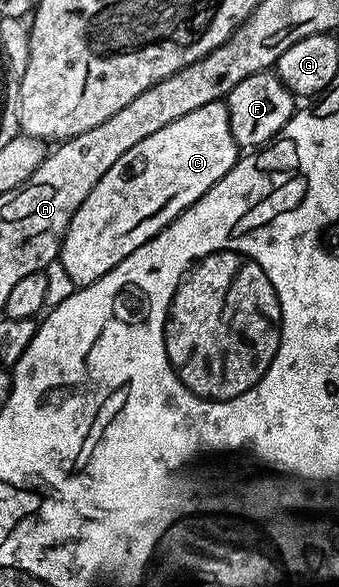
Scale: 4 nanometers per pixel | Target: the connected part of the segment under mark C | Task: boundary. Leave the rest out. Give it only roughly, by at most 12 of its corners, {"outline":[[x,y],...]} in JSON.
{"outline":[[223,100],[141,138],[71,216],[82,286],[172,224],[241,149]]}

